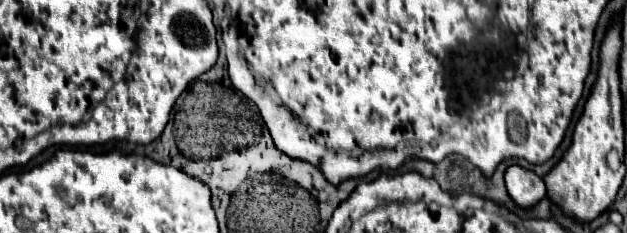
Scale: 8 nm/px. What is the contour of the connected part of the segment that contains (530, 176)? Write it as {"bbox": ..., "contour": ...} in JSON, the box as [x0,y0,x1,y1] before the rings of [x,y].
{"bbox":[505,166,545,208],"contour":[[[521,166],[507,168],[507,172],[505,172],[505,186],[507,186],[509,198],[519,208],[531,208],[541,198],[545,198],[545,184],[543,184],[543,180],[535,172],[529,172],[529,170],[521,168]]]}

